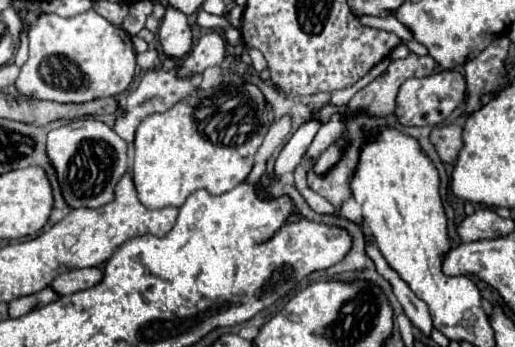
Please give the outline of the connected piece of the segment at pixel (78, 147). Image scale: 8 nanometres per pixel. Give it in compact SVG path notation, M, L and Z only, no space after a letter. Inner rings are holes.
M81 118L73 120L47 136L47 152L57 168L63 196L71 208L99 208L113 200L113 188L127 170L127 144L107 124Z

